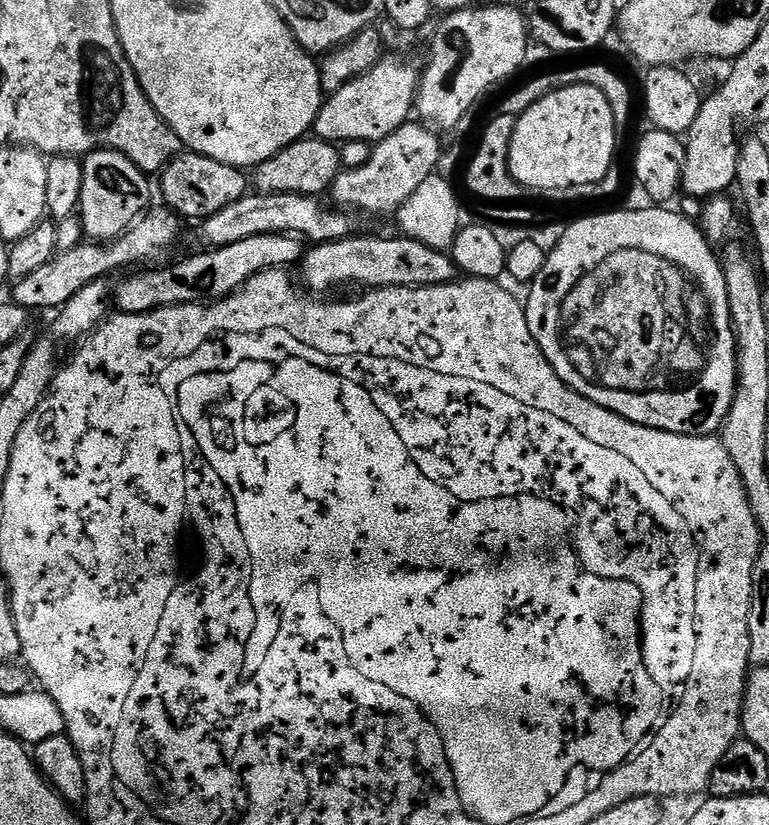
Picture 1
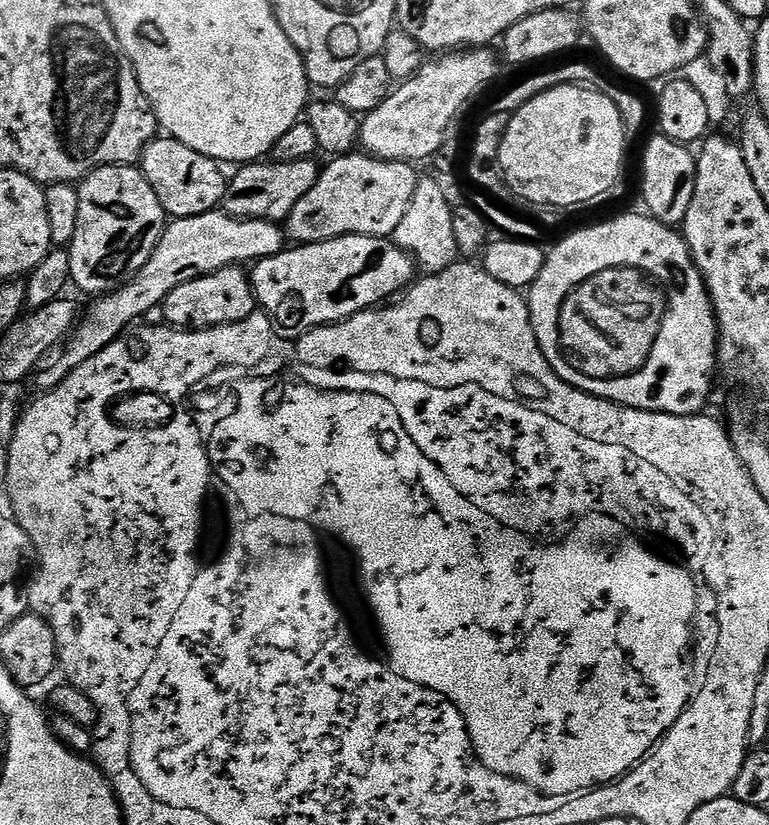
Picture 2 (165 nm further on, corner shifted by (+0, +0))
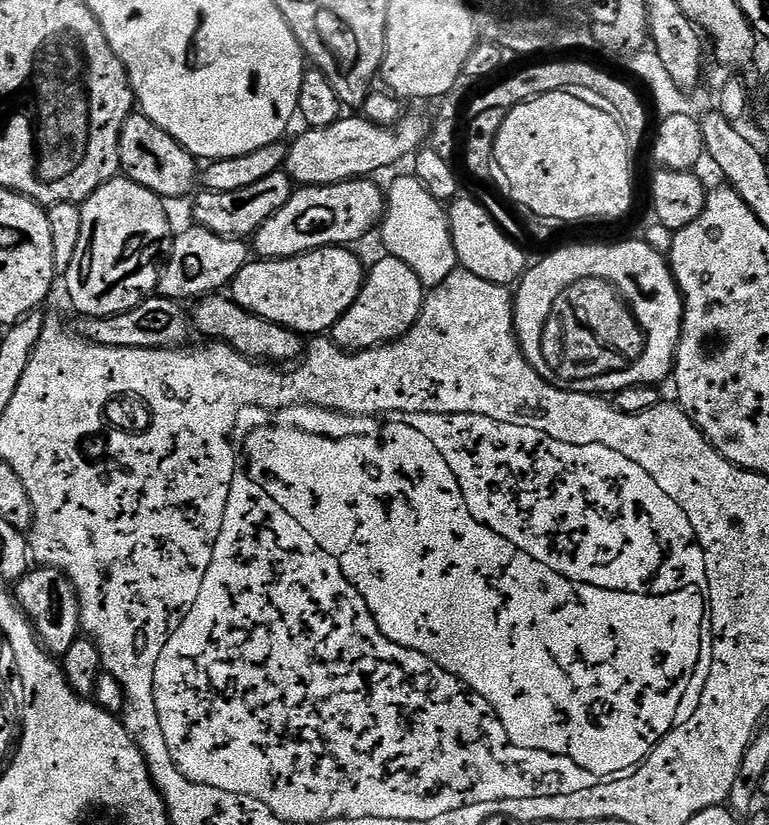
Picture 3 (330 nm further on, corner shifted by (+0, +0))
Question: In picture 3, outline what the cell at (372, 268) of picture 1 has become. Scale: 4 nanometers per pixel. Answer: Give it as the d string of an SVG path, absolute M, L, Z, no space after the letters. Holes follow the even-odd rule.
M332 245L292 256L290 259L265 260L262 258L249 261L249 264L232 280L230 296L238 306L242 306L250 314L258 318L266 318L282 328L288 328L291 332L324 334L348 313L350 306L354 306L358 294L364 288L365 279L365 267L352 250L344 246Z

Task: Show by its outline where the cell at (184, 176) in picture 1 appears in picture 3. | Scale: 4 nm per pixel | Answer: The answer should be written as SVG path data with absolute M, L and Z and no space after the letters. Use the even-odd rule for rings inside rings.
M133 114L126 118L118 142L118 154L120 155L120 172L127 179L138 182L138 186L146 186L146 190L150 190L155 196L165 201L180 200L188 195L191 197L197 191L197 157L186 151L171 134L162 130L162 126L155 124L149 116Z

